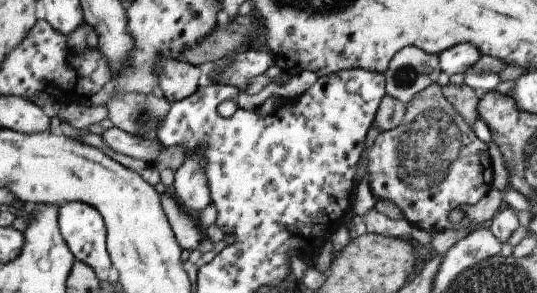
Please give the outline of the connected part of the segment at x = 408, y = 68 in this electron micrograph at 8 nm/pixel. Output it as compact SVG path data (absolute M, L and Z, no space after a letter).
M415 46L405 47L396 53L395 59L386 73L387 94L405 105L411 101L411 98L414 98L417 92L421 92L433 82L437 83L437 78L441 73L437 55L425 54L423 50L419 50Z

